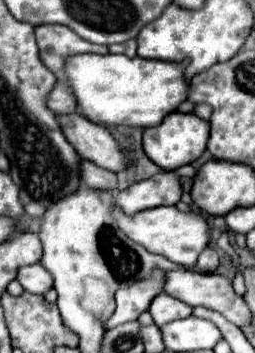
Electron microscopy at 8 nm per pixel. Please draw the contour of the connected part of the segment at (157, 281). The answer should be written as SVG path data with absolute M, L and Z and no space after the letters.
M154 269L148 277L132 283L130 287L124 287L116 291L116 311L106 321L106 329L112 329L120 323L136 321L140 313L148 309L152 299L162 293L162 287L166 283L166 271Z

